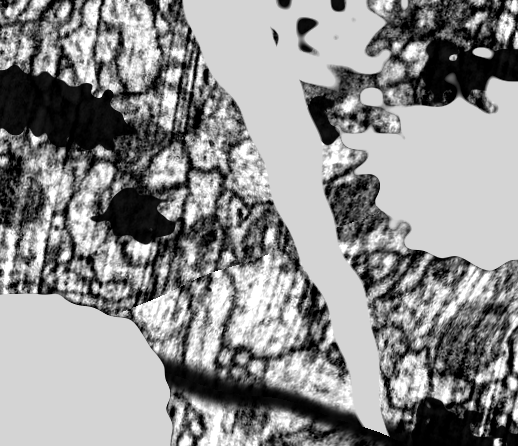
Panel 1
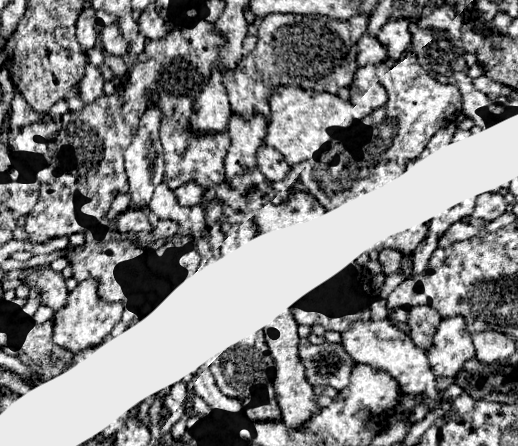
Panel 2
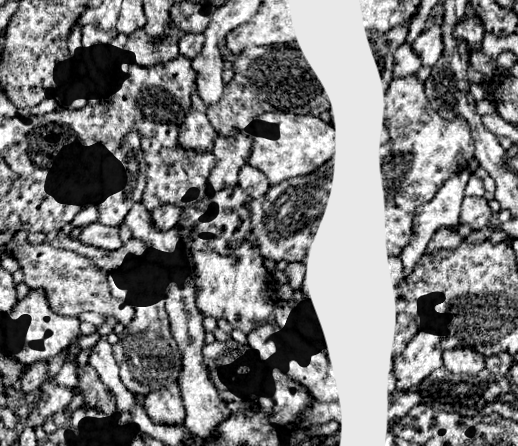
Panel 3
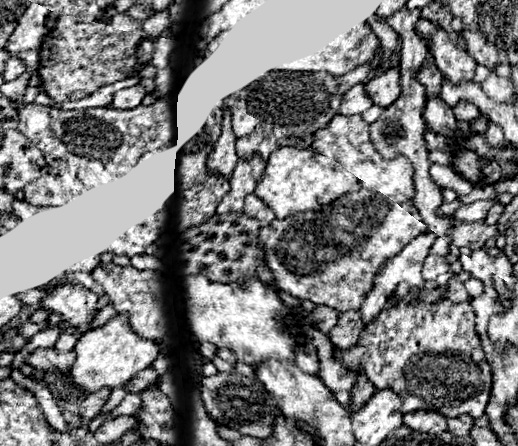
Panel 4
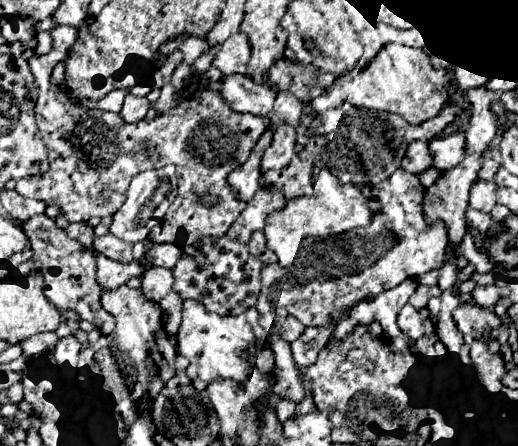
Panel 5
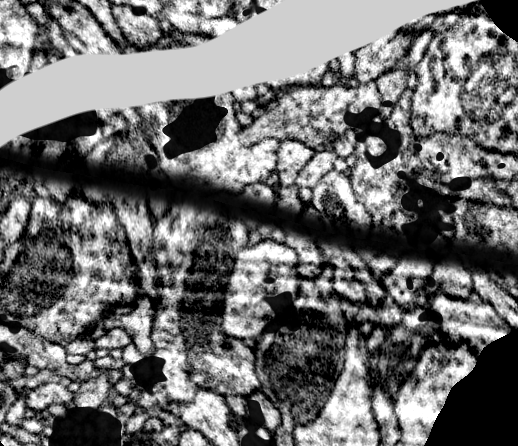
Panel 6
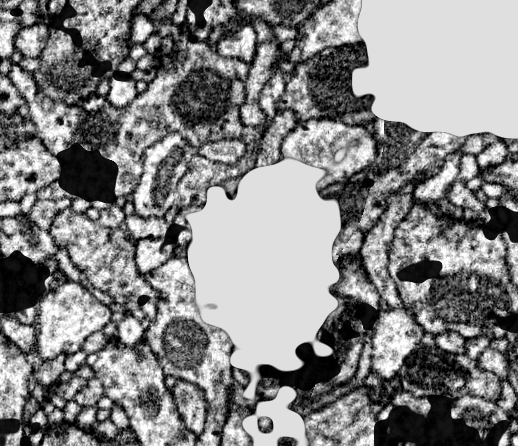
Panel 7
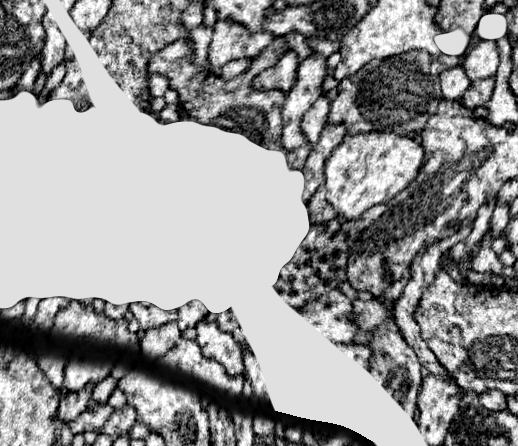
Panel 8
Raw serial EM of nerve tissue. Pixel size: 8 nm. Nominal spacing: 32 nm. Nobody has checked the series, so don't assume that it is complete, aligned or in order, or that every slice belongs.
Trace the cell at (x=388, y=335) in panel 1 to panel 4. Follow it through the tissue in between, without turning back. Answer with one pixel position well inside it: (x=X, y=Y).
(x=362, y=390)

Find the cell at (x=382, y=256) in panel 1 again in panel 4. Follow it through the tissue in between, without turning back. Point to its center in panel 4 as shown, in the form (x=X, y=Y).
(x=325, y=317)

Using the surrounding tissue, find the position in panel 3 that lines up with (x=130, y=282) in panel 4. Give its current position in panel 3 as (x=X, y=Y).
(x=42, y=260)

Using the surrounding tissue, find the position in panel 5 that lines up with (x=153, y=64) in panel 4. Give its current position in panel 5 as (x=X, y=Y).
(x=161, y=75)

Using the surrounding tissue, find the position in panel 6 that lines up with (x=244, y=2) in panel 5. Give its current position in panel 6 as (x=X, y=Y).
(x=496, y=312)

